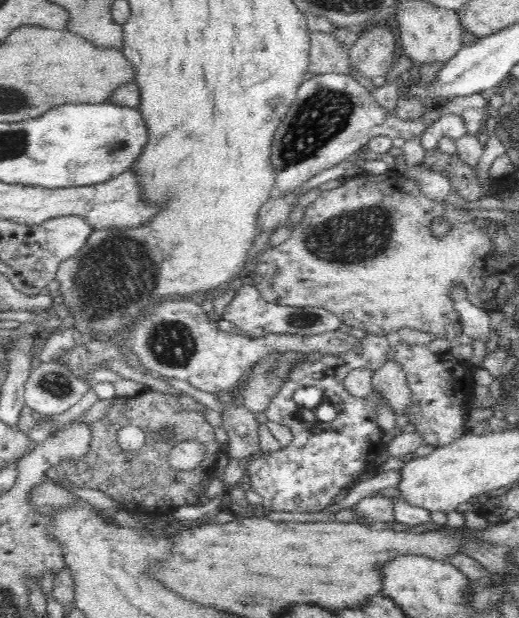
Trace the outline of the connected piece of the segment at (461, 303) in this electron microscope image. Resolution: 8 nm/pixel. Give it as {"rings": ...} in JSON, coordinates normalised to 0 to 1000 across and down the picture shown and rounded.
{"rings":[[[871,461],[865,466],[865,481],[871,481],[873,495],[884,506],[892,539],[911,549],[938,552],[944,539],[940,505],[913,494],[902,482],[896,463]]]}

